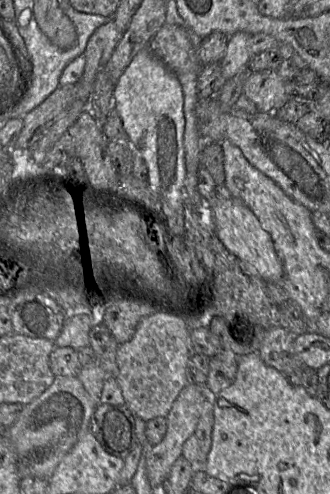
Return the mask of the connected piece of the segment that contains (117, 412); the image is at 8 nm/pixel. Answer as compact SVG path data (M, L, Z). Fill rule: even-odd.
M97 403L90 418L90 431L107 453L122 459L137 444L135 416L125 404Z

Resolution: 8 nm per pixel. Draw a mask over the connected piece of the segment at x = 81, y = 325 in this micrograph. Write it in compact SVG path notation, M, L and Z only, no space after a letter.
M93 315L66 317L62 330L54 341L56 347L71 347L76 351L89 346L89 331L98 319Z

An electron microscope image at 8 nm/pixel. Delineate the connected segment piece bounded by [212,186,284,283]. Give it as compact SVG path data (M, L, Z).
M225 186L217 187L212 216L216 235L229 252L252 266L266 281L279 283L282 280L283 264L276 253L270 234L263 229L256 215L248 207L231 197Z

